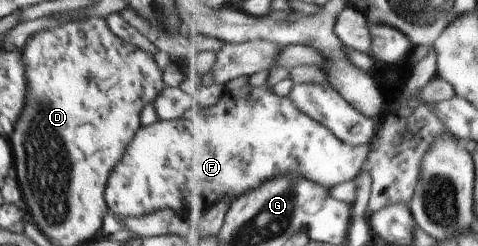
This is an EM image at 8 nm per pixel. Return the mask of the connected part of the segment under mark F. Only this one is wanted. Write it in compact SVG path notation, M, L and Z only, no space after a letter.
M250 83L241 90L220 90L216 92L209 98L201 101L196 112L190 113L182 118L172 121L158 120L148 127L140 127L134 134L133 139L130 140L128 148L122 154L121 160L118 161L117 165L110 172L104 188L104 199L110 212L120 217L140 217L150 212L157 212L158 210L172 210L181 217L196 222L197 225L208 225L214 221L214 211L217 204L226 197L227 193L234 198L244 196L245 193L250 193L253 189L265 184L265 181L272 180L278 176L285 176L290 172L300 172L303 176L308 177L309 180L329 188L336 187L336 185L340 185L344 181L354 180L363 168L368 165L371 146L371 144L355 146L342 141L342 138L339 138L329 127L314 119L309 113L304 113L296 105L296 102L291 96L278 95L270 83L262 87L256 87Z

